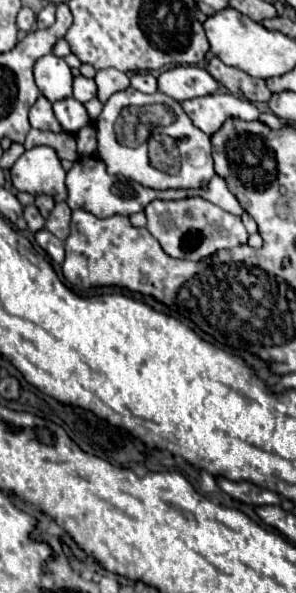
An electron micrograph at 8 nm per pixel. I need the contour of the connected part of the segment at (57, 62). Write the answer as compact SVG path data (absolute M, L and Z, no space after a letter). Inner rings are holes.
M45 55L35 63L35 83L39 91L51 101L61 101L73 93L73 75L65 59L57 55Z

